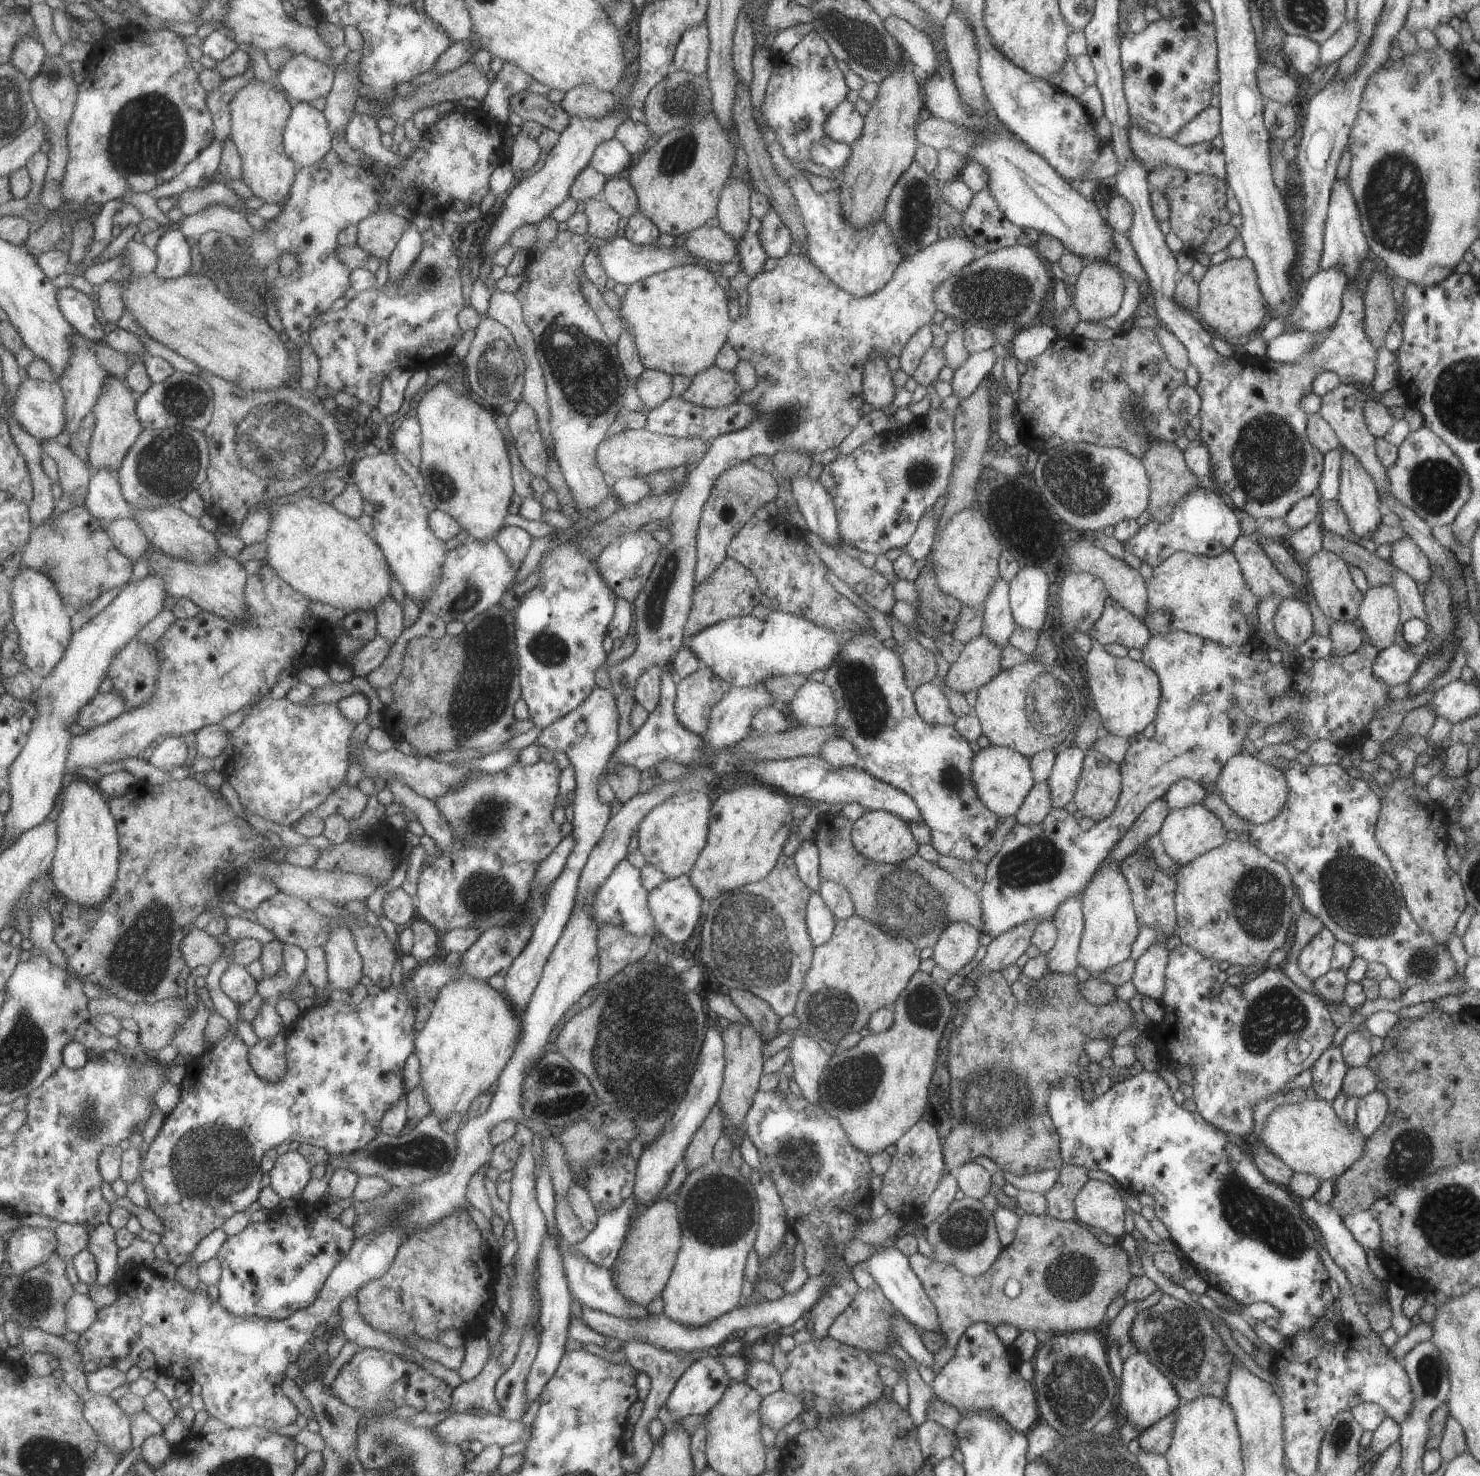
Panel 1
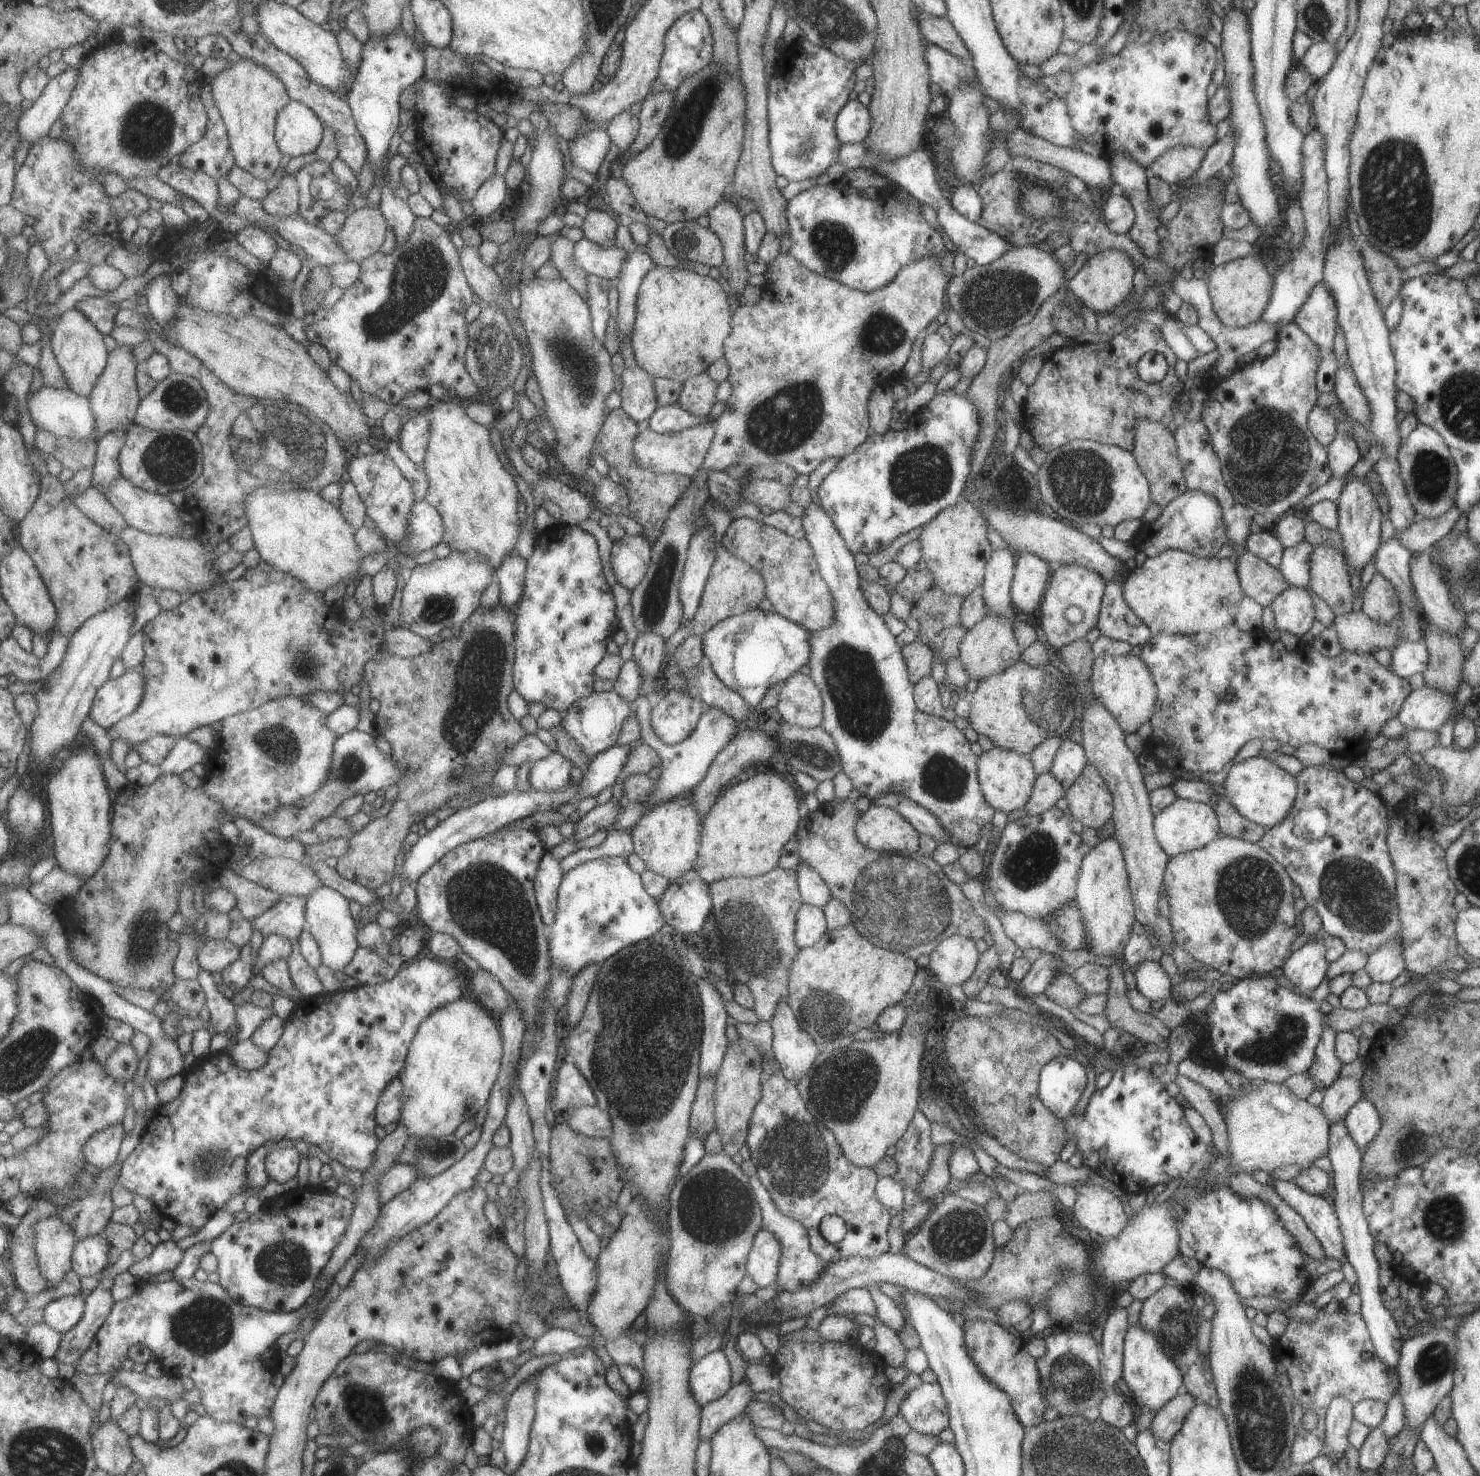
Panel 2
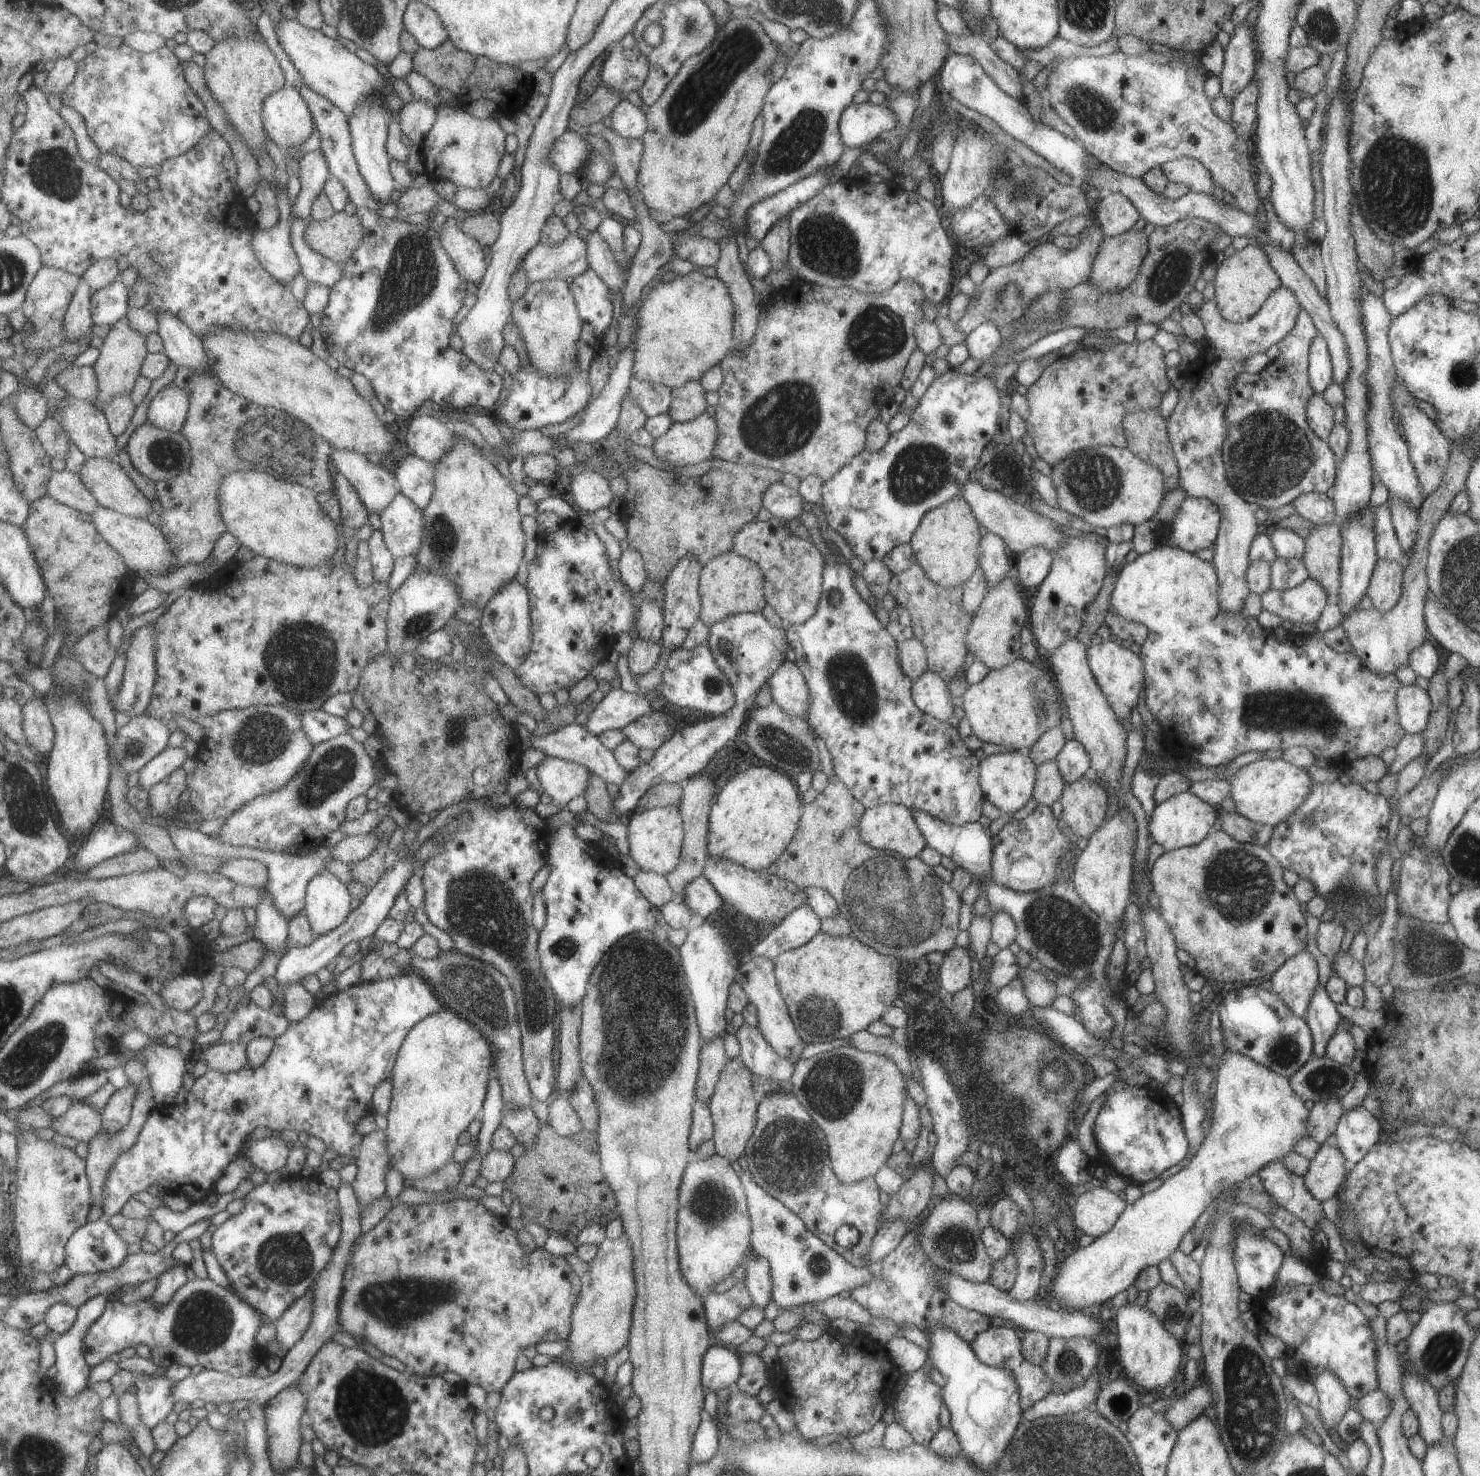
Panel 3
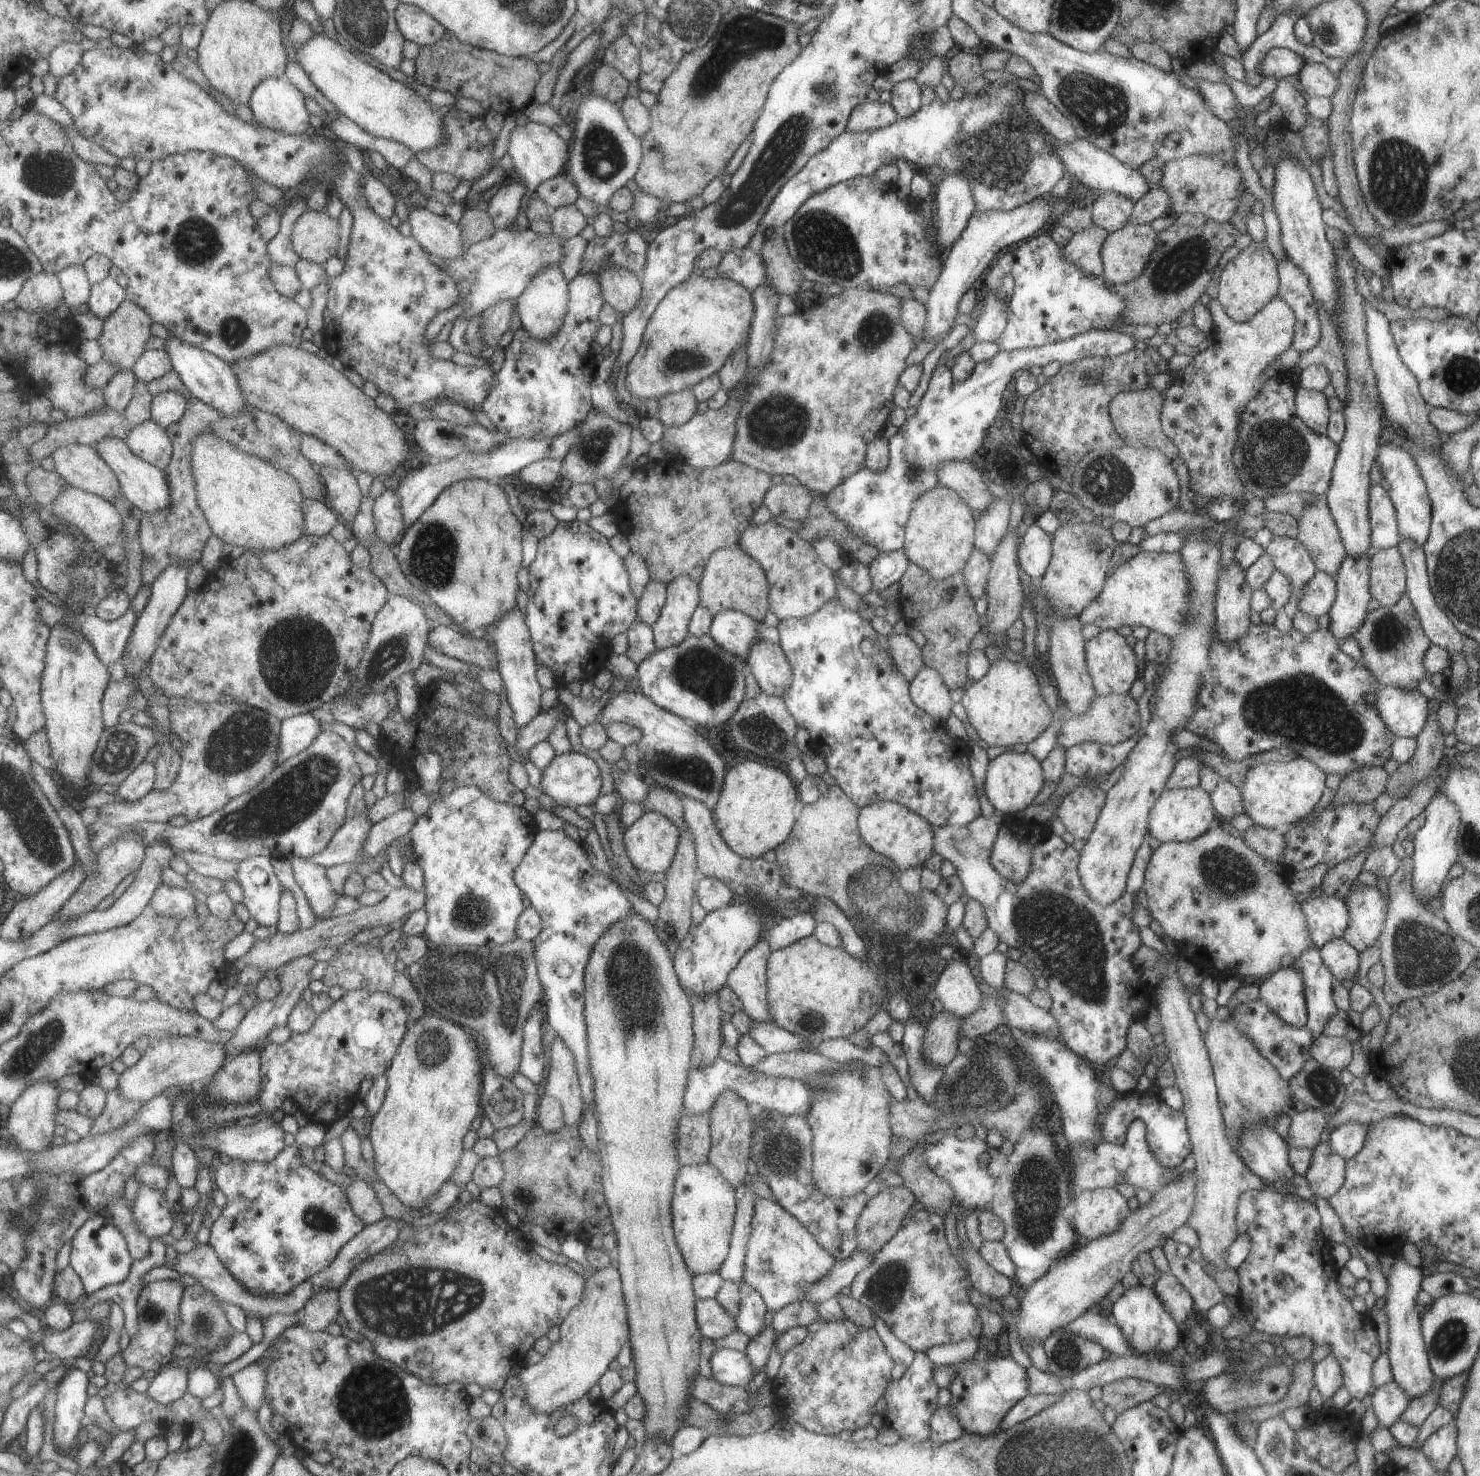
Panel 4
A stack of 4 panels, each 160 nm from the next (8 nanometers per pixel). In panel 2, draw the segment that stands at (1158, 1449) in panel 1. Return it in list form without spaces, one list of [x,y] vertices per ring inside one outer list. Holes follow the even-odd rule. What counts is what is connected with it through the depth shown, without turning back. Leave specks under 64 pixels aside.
[[[1185,1391],[1175,1395],[1154,1414],[1148,1428],[1151,1434],[1160,1441],[1169,1443],[1194,1404],[1193,1397]]]

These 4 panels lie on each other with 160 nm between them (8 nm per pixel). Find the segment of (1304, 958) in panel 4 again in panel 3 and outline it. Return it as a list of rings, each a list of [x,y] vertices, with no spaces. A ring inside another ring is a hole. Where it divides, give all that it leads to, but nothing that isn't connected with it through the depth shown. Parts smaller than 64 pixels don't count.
[[[1324,986],[1315,987],[1303,1017],[1312,1036],[1312,1056],[1325,1057],[1327,1041],[1336,1033],[1341,1017]]]

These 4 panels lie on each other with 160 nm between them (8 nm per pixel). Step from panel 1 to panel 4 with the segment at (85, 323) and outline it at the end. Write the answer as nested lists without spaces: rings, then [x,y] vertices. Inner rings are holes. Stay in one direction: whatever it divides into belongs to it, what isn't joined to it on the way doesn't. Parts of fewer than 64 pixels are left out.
[[[107,277],[92,286],[89,310],[100,319],[109,318],[128,298],[128,291],[115,278]]]

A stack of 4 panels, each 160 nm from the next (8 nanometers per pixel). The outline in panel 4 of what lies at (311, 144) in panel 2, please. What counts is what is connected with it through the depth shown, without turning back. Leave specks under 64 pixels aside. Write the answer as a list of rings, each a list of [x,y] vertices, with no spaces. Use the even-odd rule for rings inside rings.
[[[265,79],[254,91],[249,104],[254,122],[274,131],[283,131],[288,135],[303,135],[311,126],[311,114],[305,106],[305,94],[289,83],[289,79]]]

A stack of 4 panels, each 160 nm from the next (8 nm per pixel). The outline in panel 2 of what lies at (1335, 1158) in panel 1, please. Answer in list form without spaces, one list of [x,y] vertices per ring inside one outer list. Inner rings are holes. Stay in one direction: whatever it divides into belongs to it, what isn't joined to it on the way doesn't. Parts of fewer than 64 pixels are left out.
[[[1257,1081],[1253,1083],[1243,1082],[1250,1085],[1251,1092],[1239,1098],[1229,1100],[1219,1110],[1224,1116],[1226,1134],[1229,1141],[1230,1157],[1224,1159],[1216,1151],[1212,1162],[1202,1173],[1204,1181],[1212,1187],[1228,1182],[1228,1176],[1233,1171],[1264,1170],[1269,1173],[1277,1167],[1297,1165],[1301,1169],[1311,1166],[1312,1162],[1326,1154],[1328,1149],[1329,1123],[1324,1117],[1321,1107],[1311,1105],[1305,1099],[1297,1098],[1283,1083],[1270,1083]]]

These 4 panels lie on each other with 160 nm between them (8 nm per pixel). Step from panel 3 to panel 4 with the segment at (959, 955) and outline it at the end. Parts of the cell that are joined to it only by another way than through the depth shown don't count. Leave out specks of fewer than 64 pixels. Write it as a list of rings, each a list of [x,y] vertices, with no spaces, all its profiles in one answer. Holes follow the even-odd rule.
[[[965,960],[948,961],[934,985],[937,1009],[945,1009],[962,1020],[974,1013],[982,997],[975,977]]]

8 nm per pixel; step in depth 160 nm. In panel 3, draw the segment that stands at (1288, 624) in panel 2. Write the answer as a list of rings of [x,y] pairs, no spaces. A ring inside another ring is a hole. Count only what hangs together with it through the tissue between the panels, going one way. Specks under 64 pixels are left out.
[[[1309,578],[1284,591],[1269,588],[1260,596],[1263,611],[1276,614],[1292,624],[1315,623],[1328,601],[1330,599],[1323,588]]]

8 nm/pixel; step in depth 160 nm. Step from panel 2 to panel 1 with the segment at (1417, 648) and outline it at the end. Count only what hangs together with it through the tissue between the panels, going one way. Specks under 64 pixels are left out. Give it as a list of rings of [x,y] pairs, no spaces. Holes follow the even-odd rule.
[[[1397,643],[1379,649],[1371,670],[1373,676],[1389,688],[1396,684],[1405,684],[1415,672],[1421,658],[1405,652]]]

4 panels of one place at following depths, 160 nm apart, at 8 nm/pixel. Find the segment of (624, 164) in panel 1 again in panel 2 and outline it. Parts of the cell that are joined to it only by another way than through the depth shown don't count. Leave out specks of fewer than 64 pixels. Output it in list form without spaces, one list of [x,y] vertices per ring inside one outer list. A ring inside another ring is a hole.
[[[595,129],[568,142],[569,162],[595,176],[611,146],[609,135],[603,129]]]

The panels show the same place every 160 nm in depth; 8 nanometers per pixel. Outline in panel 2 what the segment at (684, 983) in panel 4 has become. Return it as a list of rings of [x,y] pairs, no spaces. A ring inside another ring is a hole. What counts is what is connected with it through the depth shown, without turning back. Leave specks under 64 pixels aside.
[[[697,978],[698,995],[702,1008],[702,1030],[700,1040],[699,1078],[713,1077],[719,1070],[728,1041],[725,1026],[730,1022],[725,1013],[721,996],[705,980]]]

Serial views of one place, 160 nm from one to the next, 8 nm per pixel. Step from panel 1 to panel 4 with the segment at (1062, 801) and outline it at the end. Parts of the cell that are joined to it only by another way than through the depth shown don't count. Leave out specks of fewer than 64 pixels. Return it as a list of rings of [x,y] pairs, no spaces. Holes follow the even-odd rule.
[[[1151,684],[1136,700],[1139,726],[1133,736],[1114,745],[1082,742],[1067,747],[1064,750],[1066,772],[1069,772],[1071,776],[1077,776],[1077,778],[1087,778],[1090,783],[1095,776],[1098,778],[1102,774],[1111,773],[1124,762],[1135,743],[1142,737],[1145,727],[1150,721],[1147,705],[1152,693],[1153,685]]]

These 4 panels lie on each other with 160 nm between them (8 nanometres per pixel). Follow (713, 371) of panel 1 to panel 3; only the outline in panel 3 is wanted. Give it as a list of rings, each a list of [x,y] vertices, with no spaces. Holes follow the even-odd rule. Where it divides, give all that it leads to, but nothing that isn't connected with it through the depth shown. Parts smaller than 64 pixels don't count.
[[[687,381],[683,386],[672,387],[672,399],[667,414],[678,423],[693,420],[707,407],[705,391],[699,381]]]

